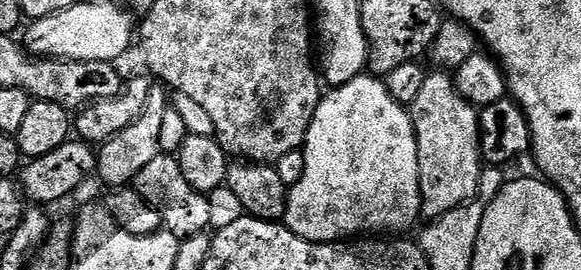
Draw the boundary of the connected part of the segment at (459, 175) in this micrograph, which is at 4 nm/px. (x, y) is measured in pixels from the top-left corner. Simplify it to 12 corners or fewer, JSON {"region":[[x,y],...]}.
{"region":[[428,71],[413,101],[422,215],[479,191],[480,109]]}

